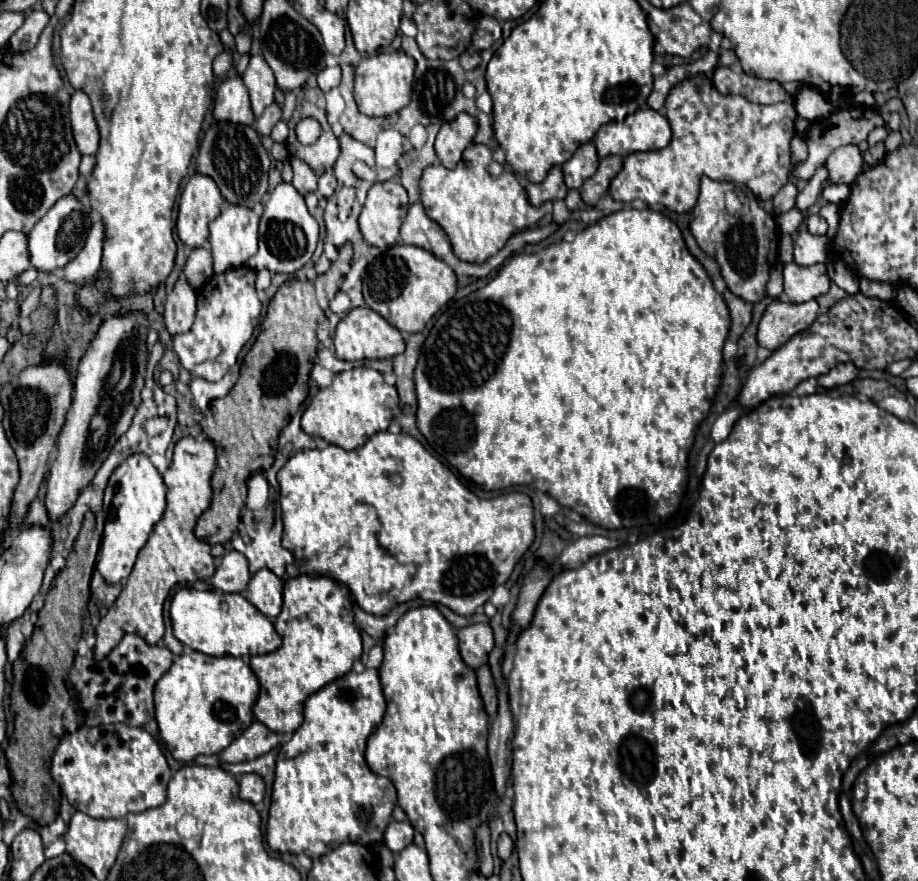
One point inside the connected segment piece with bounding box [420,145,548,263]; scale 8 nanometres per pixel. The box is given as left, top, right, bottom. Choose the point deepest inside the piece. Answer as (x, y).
(480, 205)

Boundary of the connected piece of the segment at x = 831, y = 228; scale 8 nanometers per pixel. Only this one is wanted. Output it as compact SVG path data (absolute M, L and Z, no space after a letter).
M828 203L828 205L824 205L824 207L820 209L818 215L828 221L828 233L826 233L828 239L834 239L834 237L836 237L836 231L838 231L838 221L840 221L840 209L838 209L836 205Z

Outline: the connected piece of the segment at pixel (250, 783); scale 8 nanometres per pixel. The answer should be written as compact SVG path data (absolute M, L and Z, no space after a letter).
M256 773L242 775L240 779L240 799L250 803L260 803L264 797L264 779Z

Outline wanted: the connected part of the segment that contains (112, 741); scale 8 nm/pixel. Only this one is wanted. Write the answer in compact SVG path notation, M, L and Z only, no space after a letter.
M124 723L80 727L76 733L64 735L52 757L50 771L70 805L94 819L124 819L128 813L140 813L152 807L160 807L166 801L166 785L172 777L158 741L142 727L134 729Z

